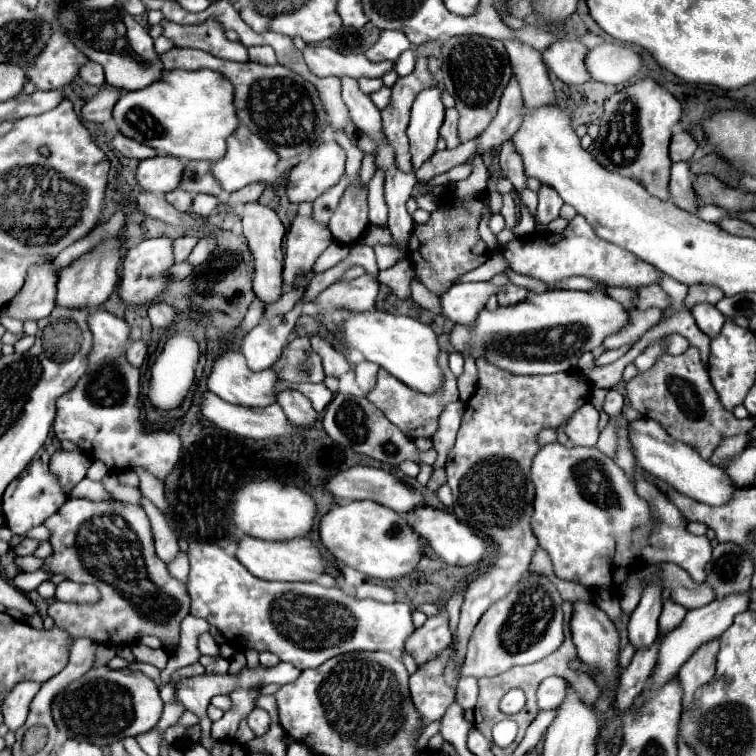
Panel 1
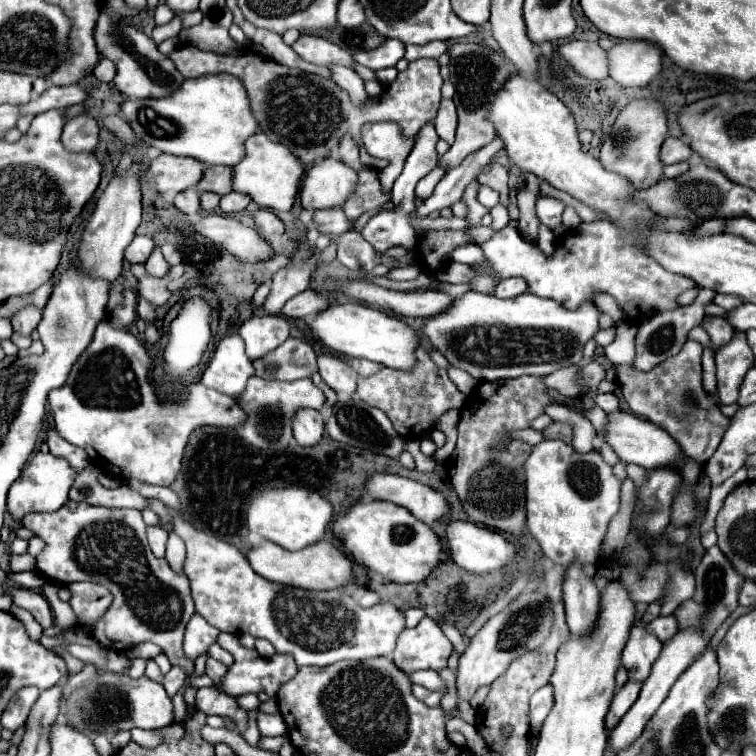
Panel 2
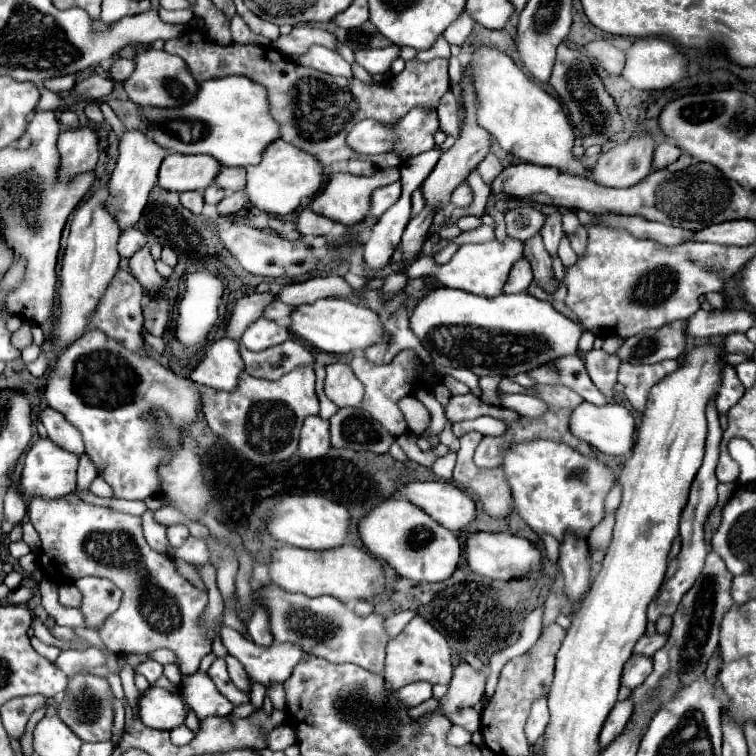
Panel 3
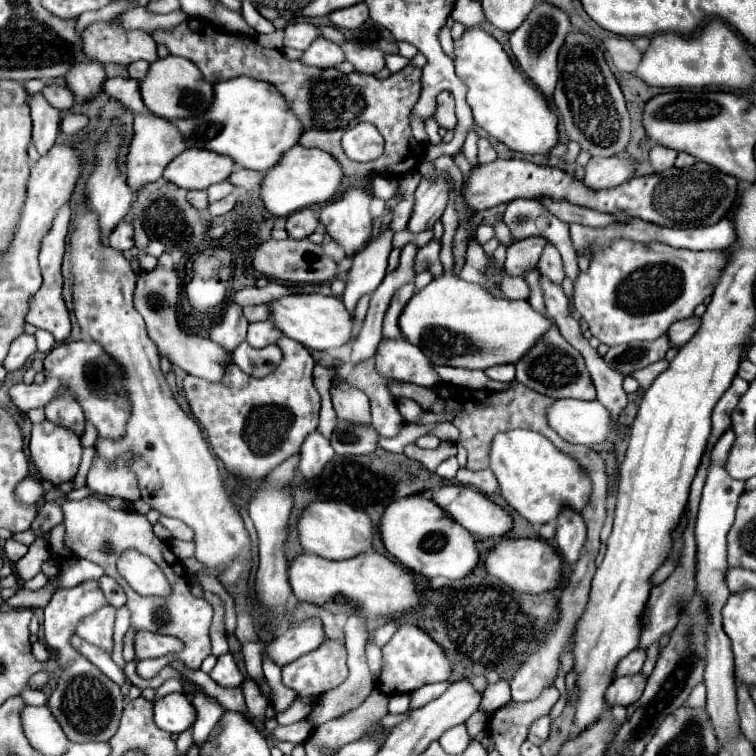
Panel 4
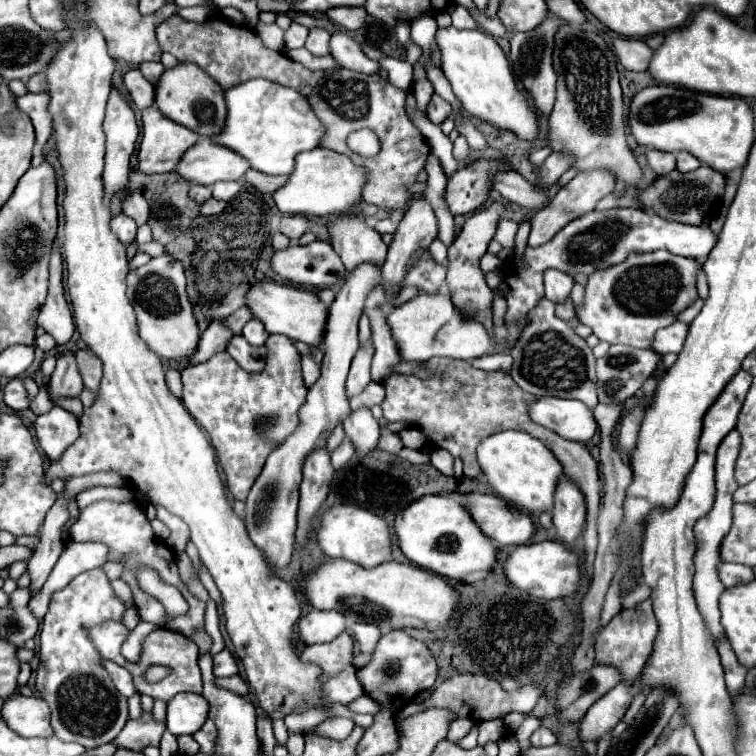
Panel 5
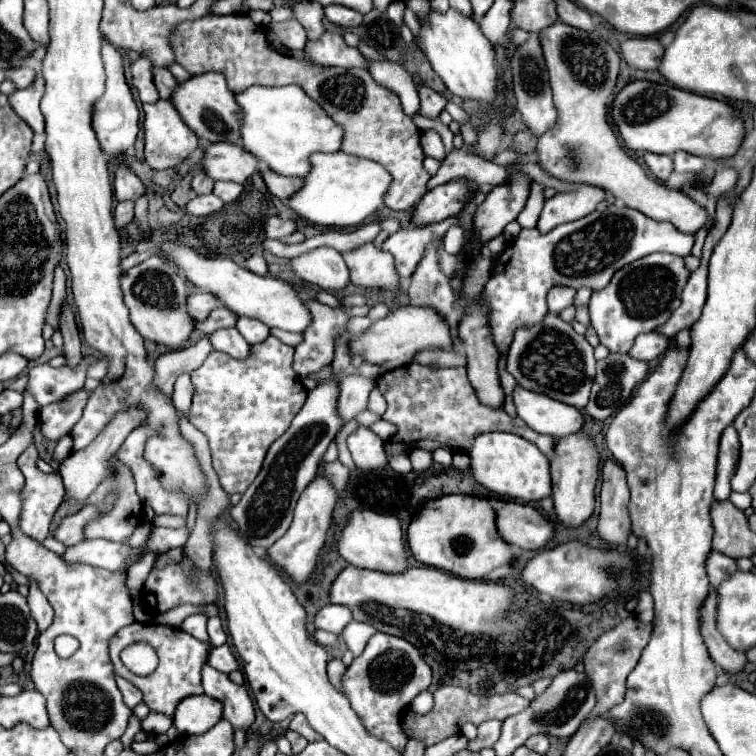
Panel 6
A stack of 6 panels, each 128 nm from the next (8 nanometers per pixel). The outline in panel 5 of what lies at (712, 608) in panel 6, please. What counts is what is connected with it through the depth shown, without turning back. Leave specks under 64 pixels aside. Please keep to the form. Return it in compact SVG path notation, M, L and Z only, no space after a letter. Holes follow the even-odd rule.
M724 638L724 644L720 644L718 654L720 654L724 674L726 674L726 688L728 688L730 696L738 696L744 688L744 676L746 676L748 670L736 660L736 654L732 652L726 638Z

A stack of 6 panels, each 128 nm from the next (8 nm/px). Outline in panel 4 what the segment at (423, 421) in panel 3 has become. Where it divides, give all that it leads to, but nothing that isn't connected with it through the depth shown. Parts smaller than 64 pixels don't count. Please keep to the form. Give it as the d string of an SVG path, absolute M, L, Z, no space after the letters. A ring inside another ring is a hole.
M400 398L400 400L398 400L398 410L400 410L400 414L404 416L404 420L406 420L408 424L418 424L420 414L424 412L414 400L406 402L406 398Z

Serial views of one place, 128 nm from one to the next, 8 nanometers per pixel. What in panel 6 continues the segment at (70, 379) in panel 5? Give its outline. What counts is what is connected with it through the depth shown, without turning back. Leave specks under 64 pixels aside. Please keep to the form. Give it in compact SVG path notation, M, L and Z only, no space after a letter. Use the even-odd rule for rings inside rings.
M70 306L64 308L64 318L62 318L62 324L60 324L60 332L64 336L66 366L74 368L74 366L80 364L82 352L80 352L80 334L78 334L78 328L76 328L76 322L74 322Z

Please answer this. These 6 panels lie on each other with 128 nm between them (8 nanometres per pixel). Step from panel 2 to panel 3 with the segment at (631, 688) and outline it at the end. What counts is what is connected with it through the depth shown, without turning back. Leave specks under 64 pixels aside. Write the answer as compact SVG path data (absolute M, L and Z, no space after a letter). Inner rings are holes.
M626 698L624 702L618 702L612 712L608 714L606 722L604 722L604 728L602 728L602 734L600 734L600 744L602 748L606 748L626 726L630 714L634 710L634 704L632 704L632 698Z

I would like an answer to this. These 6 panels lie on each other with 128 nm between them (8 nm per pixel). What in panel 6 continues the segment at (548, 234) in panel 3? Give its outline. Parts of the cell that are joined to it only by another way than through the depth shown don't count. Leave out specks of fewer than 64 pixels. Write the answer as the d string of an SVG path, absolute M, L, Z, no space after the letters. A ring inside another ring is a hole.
M552 286L548 292L548 308L550 312L560 314L564 308L572 306L576 290L570 286Z

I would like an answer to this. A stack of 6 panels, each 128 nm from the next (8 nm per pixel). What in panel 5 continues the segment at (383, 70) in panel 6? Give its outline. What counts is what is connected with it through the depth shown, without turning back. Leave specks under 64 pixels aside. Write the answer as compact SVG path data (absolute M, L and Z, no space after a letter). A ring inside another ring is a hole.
M418 110L416 114L412 114L410 120L412 120L412 122L416 124L416 128L422 132L422 136L426 138L426 142L430 144L432 154L436 154L436 158L440 160L444 174L450 178L452 172L456 172L456 170L460 168L458 162L456 162L454 156L452 156L452 142L450 142L450 138L440 130L440 126L432 124L420 110Z

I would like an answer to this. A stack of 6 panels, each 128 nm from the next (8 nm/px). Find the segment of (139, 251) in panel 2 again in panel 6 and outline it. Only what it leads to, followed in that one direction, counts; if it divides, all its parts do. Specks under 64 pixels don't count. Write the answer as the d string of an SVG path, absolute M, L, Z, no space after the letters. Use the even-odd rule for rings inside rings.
M118 202L116 210L114 210L116 228L126 230L132 224L132 218L134 218L134 204L132 202Z

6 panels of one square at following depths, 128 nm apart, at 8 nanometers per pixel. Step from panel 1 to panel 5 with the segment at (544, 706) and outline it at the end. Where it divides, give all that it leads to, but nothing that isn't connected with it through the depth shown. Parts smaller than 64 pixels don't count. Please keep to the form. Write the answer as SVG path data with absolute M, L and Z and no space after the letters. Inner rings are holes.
M540 726L540 728L530 736L530 742L532 742L532 746L552 746L552 744L558 742L558 738L556 738L556 734L554 734L550 728Z

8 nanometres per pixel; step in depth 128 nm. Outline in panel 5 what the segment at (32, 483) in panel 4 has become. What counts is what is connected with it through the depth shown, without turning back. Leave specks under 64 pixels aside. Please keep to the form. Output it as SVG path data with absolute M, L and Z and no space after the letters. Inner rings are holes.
M66 20L68 28L74 32L74 38L62 44L56 60L48 66L46 78L50 86L50 114L54 118L54 136L60 152L60 162L64 168L66 180L66 196L64 196L64 212L66 212L66 238L64 238L64 258L68 268L68 296L74 310L74 322L80 332L80 338L86 346L96 352L96 356L104 364L104 378L100 386L98 400L84 410L80 430L82 436L76 444L64 452L60 462L52 462L44 484L50 484L54 478L68 480L70 476L84 476L92 472L118 472L128 478L138 490L146 492L152 504L164 506L170 514L180 516L190 532L192 542L198 548L202 564L212 574L218 590L224 598L224 616L226 630L234 642L236 654L242 660L246 678L254 688L258 706L270 718L288 716L302 700L308 700L316 708L320 706L320 690L318 682L320 668L312 664L300 662L292 648L292 630L296 620L300 618L300 600L294 588L280 580L270 566L264 562L262 552L252 544L244 522L234 514L232 504L228 502L222 480L218 474L218 464L214 456L214 448L206 440L206 434L184 408L184 404L170 392L164 380L164 368L160 358L140 340L138 320L134 308L126 296L126 276L130 272L130 264L126 258L126 246L116 240L108 222L110 208L104 204L104 186L100 180L100 172L104 168L104 108L108 94L112 90L112 72L114 60L106 52L106 42L98 28L90 22Z

